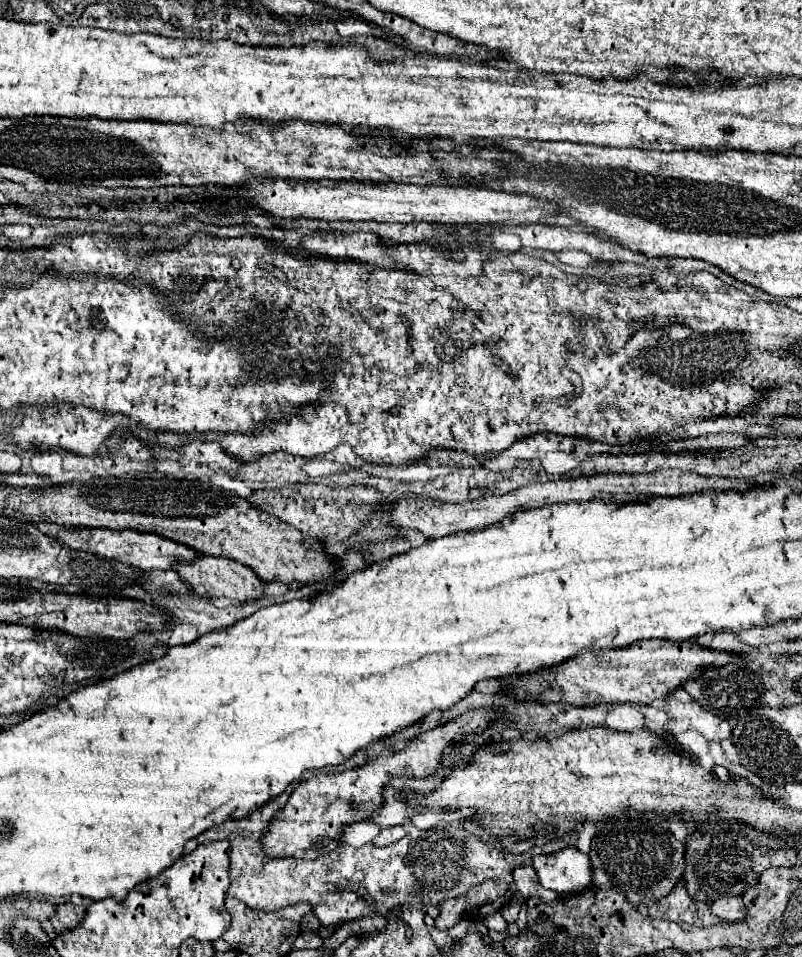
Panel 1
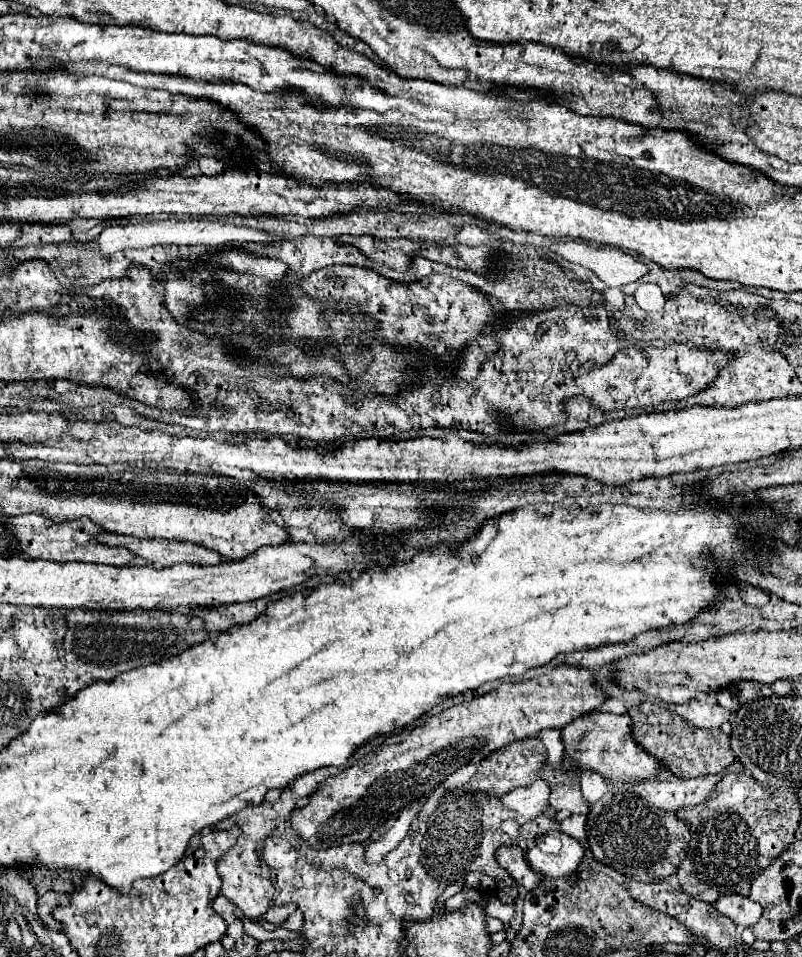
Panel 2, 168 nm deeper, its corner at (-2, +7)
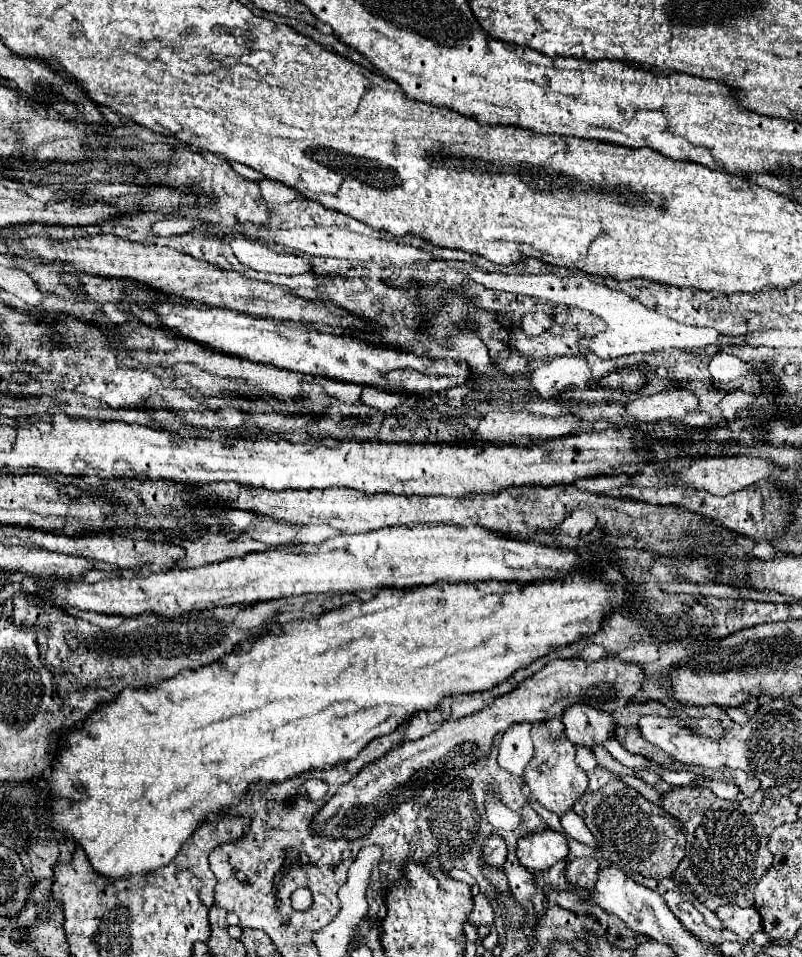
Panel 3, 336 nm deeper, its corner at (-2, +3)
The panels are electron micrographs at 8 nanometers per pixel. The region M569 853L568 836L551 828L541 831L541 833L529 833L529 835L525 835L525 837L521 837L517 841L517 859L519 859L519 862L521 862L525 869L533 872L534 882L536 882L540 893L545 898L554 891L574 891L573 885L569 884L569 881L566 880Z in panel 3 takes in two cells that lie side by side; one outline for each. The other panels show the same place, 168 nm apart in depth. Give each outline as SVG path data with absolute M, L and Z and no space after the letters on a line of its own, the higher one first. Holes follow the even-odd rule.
M547 828L541 833L529 833L517 841L516 855L529 872L549 869L563 859L569 859L568 836Z
M563 859L545 871L532 873L534 882L536 882L540 893L545 898L554 891L574 891L573 885L569 884L569 881L566 880L566 867L568 862L569 859Z

